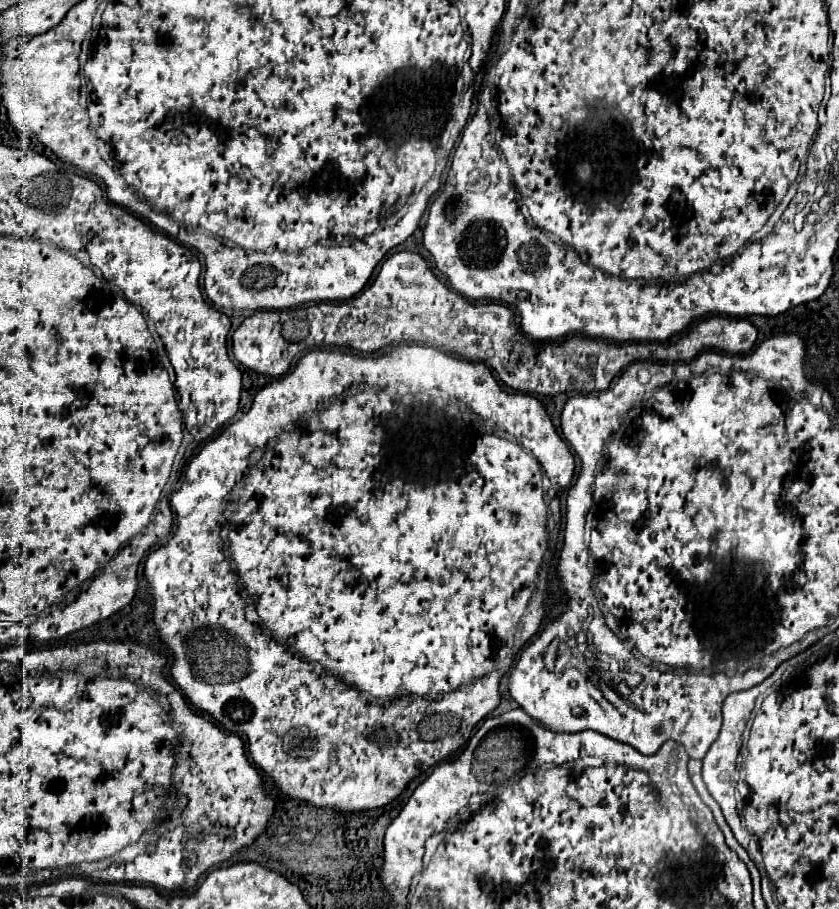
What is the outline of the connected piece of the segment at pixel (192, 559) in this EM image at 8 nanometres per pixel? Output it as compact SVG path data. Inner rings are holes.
M405 344L405 346L395 346L391 352L387 352L387 354L383 354L383 356L377 356L377 358L375 358L375 356L365 356L365 358L363 358L363 356L347 354L347 352L339 350L339 348L337 348L337 350L319 350L319 354L315 354L315 352L311 352L311 354L305 352L305 356L297 362L297 366L293 368L293 372L289 372L287 376L283 376L283 378L279 378L279 380L267 384L263 390L259 390L259 392L255 394L255 398L253 398L253 406L249 408L249 412L247 412L241 420L229 424L219 436L215 436L213 440L209 440L209 442L193 456L193 460L189 462L187 470L185 470L185 480L183 480L181 488L179 488L179 490L173 494L173 498L171 498L171 510L175 510L175 516L177 516L177 530L175 530L175 534L173 534L163 546L159 546L157 550L153 550L153 552L149 554L149 558L147 558L147 562L145 562L145 578L147 578L147 582L151 584L153 598L155 598L155 624L157 624L157 628L159 628L159 634L161 634L165 646L167 646L169 652L173 654L173 664L171 664L171 676L173 676L173 680L175 680L177 686L187 694L187 698L191 700L191 704L193 704L195 708L199 708L199 710L211 714L211 716L217 720L217 724L219 724L221 728L225 728L227 732L241 734L241 736L247 738L247 742L249 742L249 754L251 754L253 762L255 762L269 778L273 778L273 780L277 782L277 786L281 788L283 794L287 794L287 796L291 796L291 798L299 798L299 800L309 800L309 802L313 802L313 804L319 804L319 808L365 810L365 808L377 808L377 806L389 804L393 798L397 798L397 796L403 792L403 788L405 788L413 778L417 778L421 772L425 772L427 768L435 766L437 762L441 762L443 758L447 758L447 756L451 756L455 750L459 750L459 748L469 740L471 730L475 728L475 724L477 724L479 720L483 720L489 712L493 712L493 710L497 708L497 704L499 704L499 678L501 678L501 670L495 670L495 672L489 674L489 676L485 676L485 674L493 670L493 660L497 658L497 652L499 652L503 640L507 640L507 638L511 640L513 634L515 634L515 630L517 630L513 650L519 650L519 648L537 632L537 628L539 628L539 624L541 624L541 618L545 616L547 607L564 601L563 596L557 595L557 592L552 597L549 595L548 581L546 579L540 579L537 584L537 589L535 590L537 572L539 572L539 566L541 566L541 562L543 562L543 554L545 554L545 548L547 548L547 528L545 528L545 522L547 522L547 504L545 504L545 500L543 500L543 490L541 490L541 468L545 470L547 478L549 478L553 484L557 484L559 488L565 488L565 486L569 486L569 482L571 482L571 478L573 478L575 460L573 460L573 454L569 452L567 444L565 444L565 442L559 438L559 434L555 432L555 428L553 428L553 424L551 424L551 420L549 420L545 408L541 406L541 402L539 402L537 398L533 398L533 396L525 396L525 394L519 394L519 392L505 392L505 390L501 390L499 384L497 384L497 380L493 378L491 370L489 370L483 362L457 360L457 358L451 358L451 356L443 354L443 352L437 350L437 348L419 346L419 344L413 344L413 348L407 346L407 344ZM245 474L247 474L247 478L245 478L243 486L237 490L237 496L233 498L233 504L237 506L237 512L233 514L233 522L235 522L237 526L231 524L231 532L229 532L229 540L231 540L231 542L229 542L229 552L233 554L235 570L237 570L237 574L239 574L243 586L247 588L247 592L243 592L243 586L241 586L237 574L235 574L235 572L231 570L231 566L229 566L229 560L227 560L225 550L223 550L223 548L225 548L225 542L223 542L223 538L221 538L221 526L225 524L225 516L223 516L225 506L227 506L229 500L231 500L231 490L233 490L233 486L235 486L235 484L239 482L239 478L243 478ZM249 600L251 600L251 604L253 604L253 608L255 608L255 612L257 612L257 616L259 616L257 622L251 622L249 616L247 616L247 602L249 602ZM297 654L307 656L309 660L319 662L319 664L321 664L327 672L331 672L335 678L333 678L331 674L317 674L315 668L313 668L313 664L307 662L305 658L299 658ZM295 726L297 726L297 748L287 748L287 750L283 752L283 738L285 738L285 734L287 734L289 730L293 730Z

